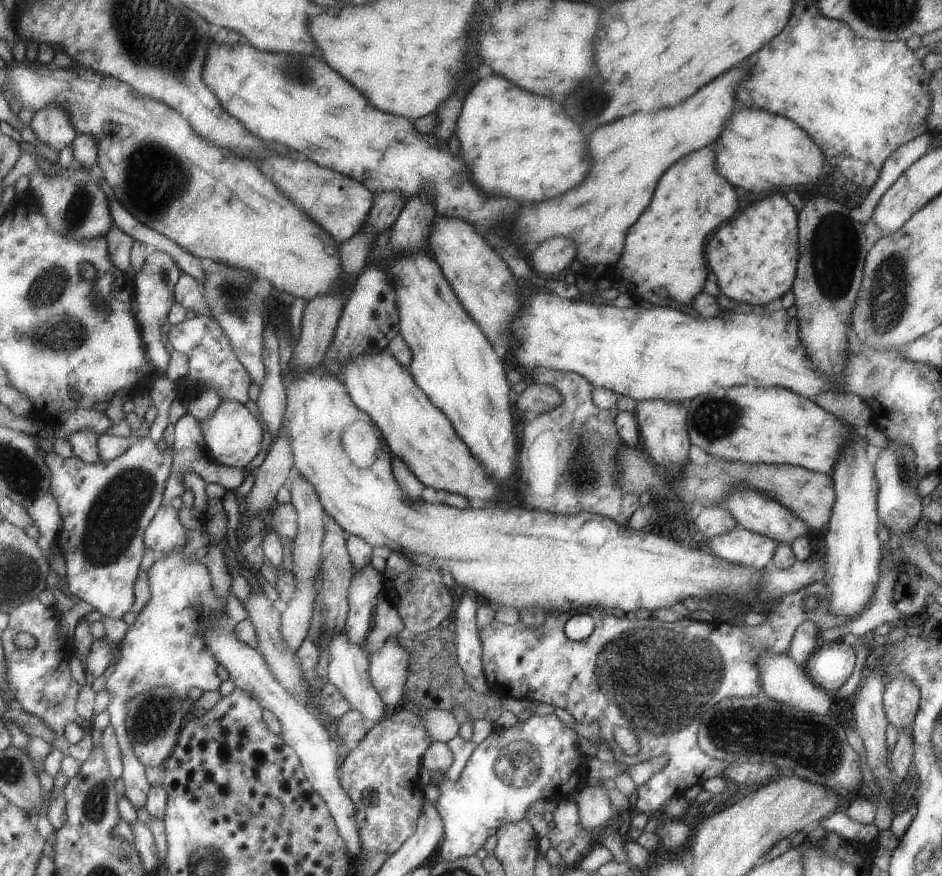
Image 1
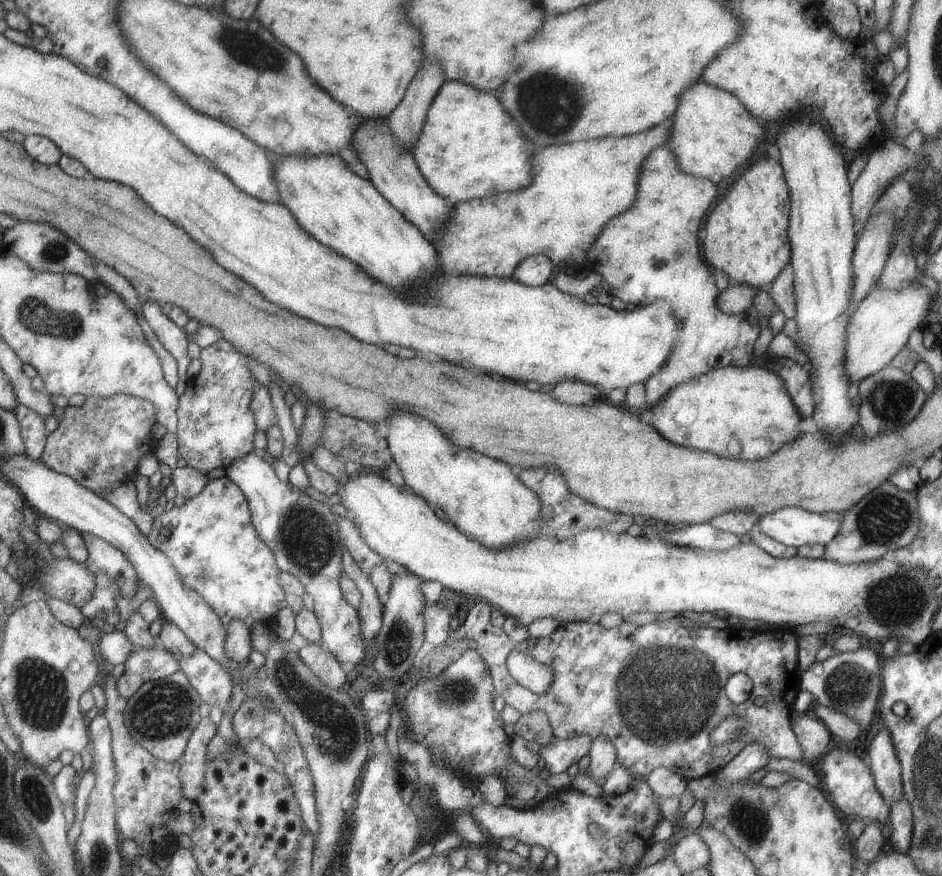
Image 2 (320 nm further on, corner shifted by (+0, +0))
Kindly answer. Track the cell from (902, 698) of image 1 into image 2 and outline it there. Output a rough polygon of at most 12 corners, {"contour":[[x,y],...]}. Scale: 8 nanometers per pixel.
{"contour":[[887,729],[870,742],[869,770],[889,806],[903,799],[900,764]]}

